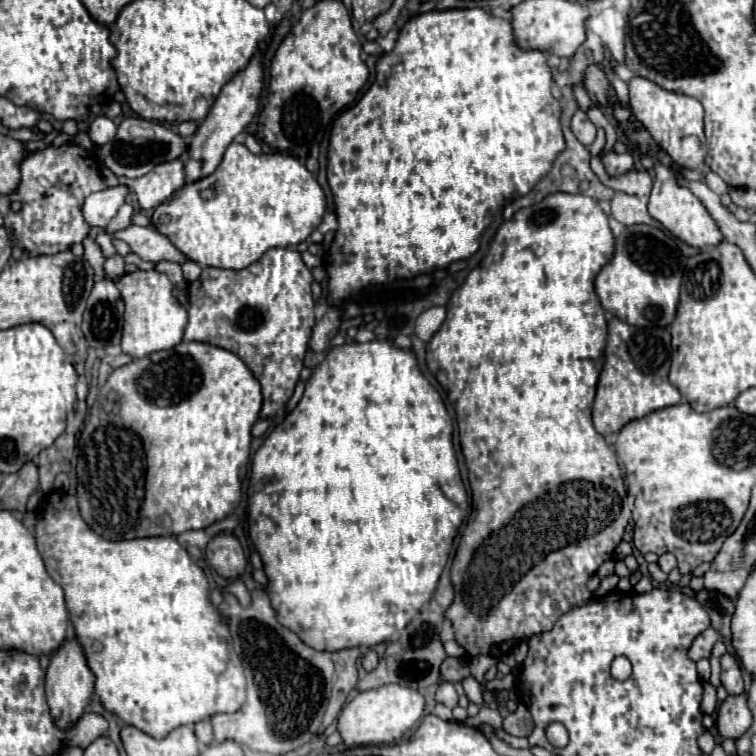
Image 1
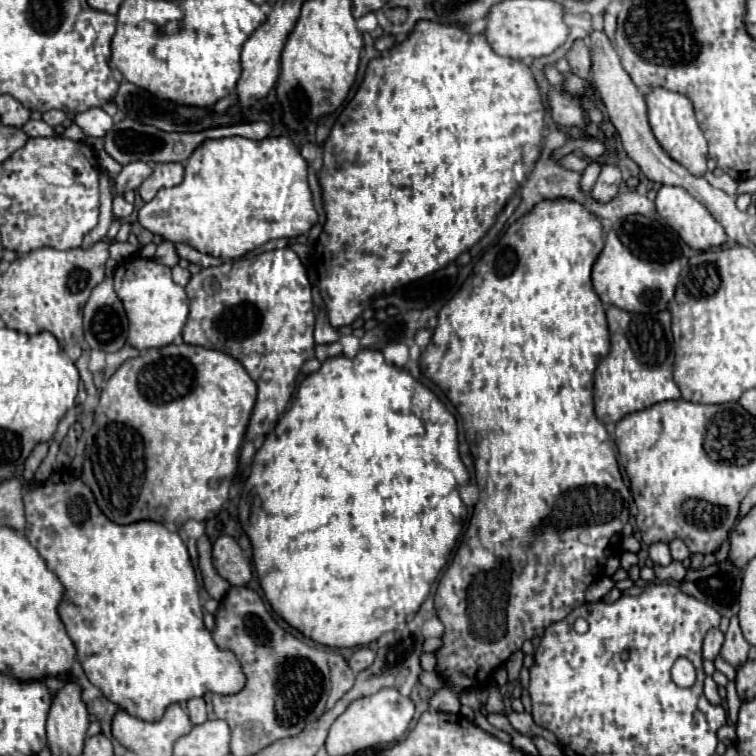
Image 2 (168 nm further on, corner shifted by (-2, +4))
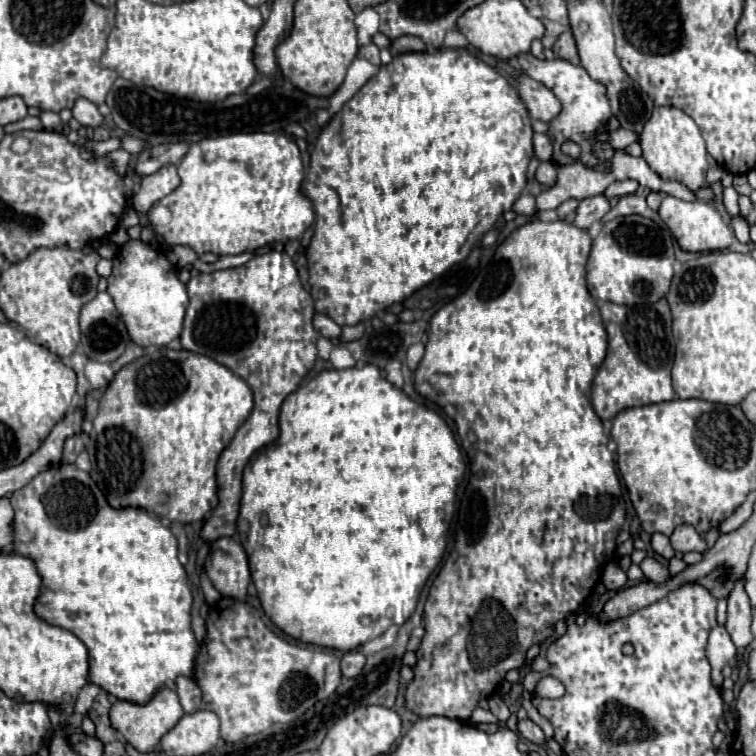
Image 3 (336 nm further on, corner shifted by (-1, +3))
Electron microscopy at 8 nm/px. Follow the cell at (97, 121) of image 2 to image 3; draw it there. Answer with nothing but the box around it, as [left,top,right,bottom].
[71,98,103,128]

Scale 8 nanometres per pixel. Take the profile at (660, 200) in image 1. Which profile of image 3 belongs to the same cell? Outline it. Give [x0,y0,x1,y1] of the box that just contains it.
[659,196,733,252]

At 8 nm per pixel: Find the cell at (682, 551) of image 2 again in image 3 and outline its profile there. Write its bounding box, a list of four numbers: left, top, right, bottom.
[671,524,707,552]

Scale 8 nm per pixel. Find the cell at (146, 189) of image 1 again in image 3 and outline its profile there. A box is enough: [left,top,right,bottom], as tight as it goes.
[131,166,179,214]

